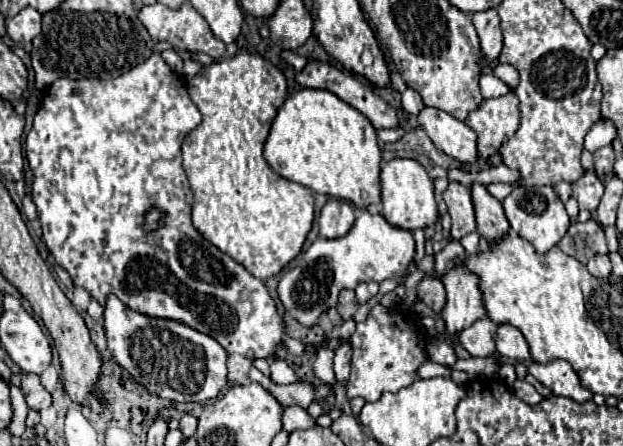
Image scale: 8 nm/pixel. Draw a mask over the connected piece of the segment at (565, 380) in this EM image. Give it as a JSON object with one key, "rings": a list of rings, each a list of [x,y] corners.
{"rings":[[[551,361],[551,363],[531,363],[529,373],[543,383],[553,395],[563,395],[563,397],[571,397],[575,401],[589,401],[593,397],[593,393],[589,389],[585,389],[581,385],[579,375],[573,371],[573,367],[563,361]]]}

